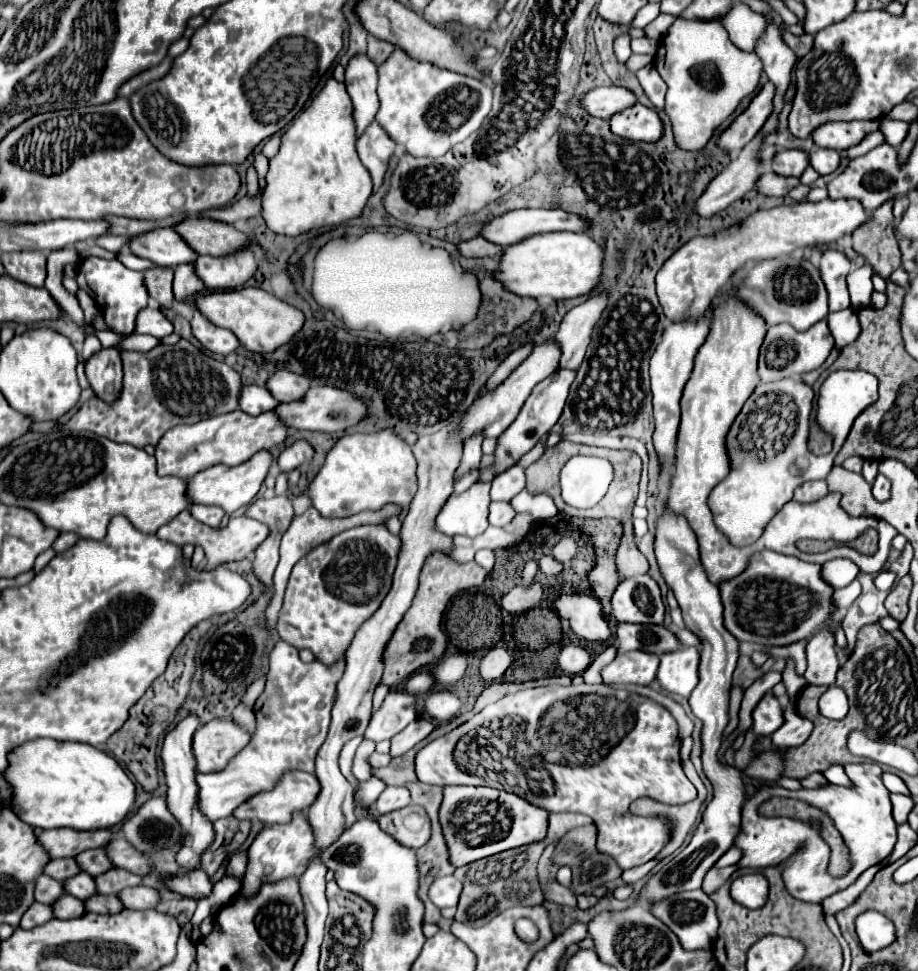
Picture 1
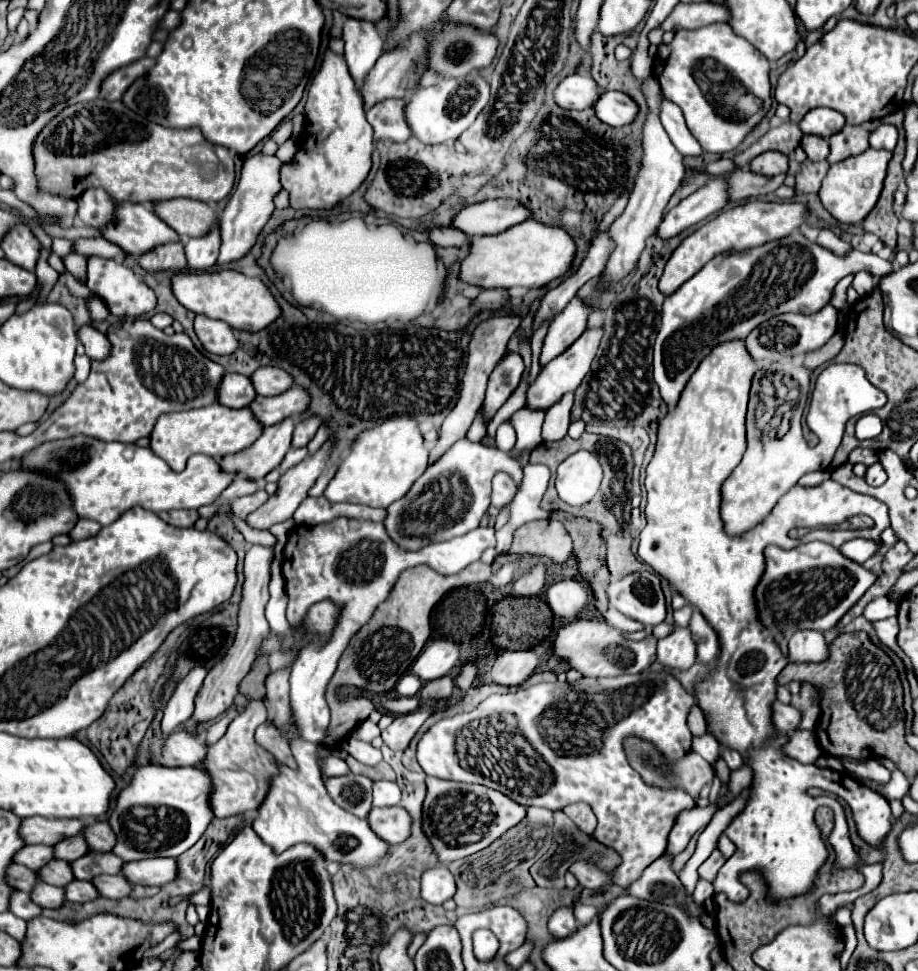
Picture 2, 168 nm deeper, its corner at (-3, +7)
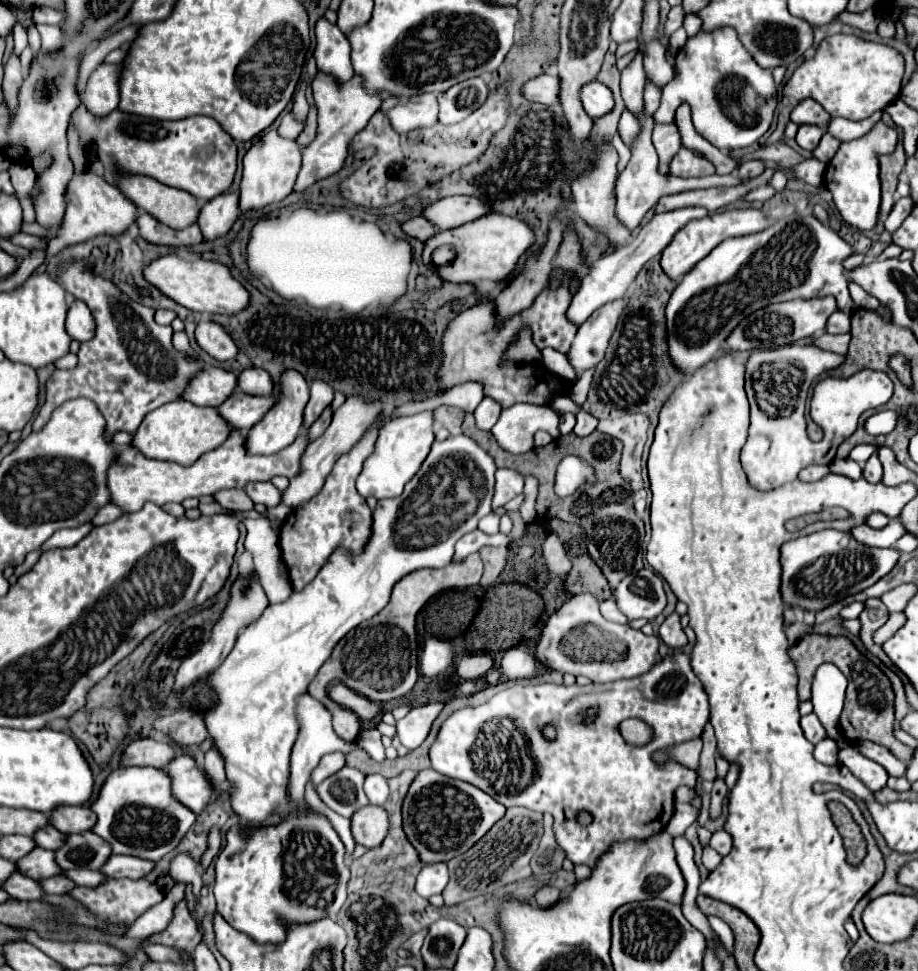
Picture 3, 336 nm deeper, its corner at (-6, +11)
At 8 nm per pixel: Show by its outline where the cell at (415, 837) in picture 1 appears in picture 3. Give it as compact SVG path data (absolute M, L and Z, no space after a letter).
M364 806L358 808L358 812L352 814L350 830L356 840L356 844L362 844L364 848L380 846L388 832L388 814L382 806Z

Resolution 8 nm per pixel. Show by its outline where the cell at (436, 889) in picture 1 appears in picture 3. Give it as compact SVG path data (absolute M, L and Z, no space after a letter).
M444 862L440 864L426 864L418 878L416 878L416 886L414 890L422 896L422 898L430 898L434 894L442 894L442 890L448 884L448 868Z

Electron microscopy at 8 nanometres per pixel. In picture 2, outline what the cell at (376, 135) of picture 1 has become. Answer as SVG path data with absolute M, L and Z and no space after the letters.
M387 98L371 108L367 108L367 120L375 130L375 142L391 140L391 142L407 142L411 130L403 120L403 102L397 98Z

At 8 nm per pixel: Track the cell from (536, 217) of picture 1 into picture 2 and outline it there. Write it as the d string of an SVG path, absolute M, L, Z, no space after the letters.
M485 200L465 206L459 216L455 216L453 226L469 232L469 236L493 236L529 220L531 216L533 212L517 200Z

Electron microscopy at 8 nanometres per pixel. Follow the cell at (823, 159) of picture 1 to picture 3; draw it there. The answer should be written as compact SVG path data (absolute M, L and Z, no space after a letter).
M802 124L798 126L798 134L796 134L796 142L800 148L804 150L814 150L822 138L822 128L820 126L812 126L812 124Z

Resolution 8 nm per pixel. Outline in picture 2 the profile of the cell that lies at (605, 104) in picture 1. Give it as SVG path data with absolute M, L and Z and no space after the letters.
M571 74L555 88L555 102L567 110L593 108L603 88L589 74Z

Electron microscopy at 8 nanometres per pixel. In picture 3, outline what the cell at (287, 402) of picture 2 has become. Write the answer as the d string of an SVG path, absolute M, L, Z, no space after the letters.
M238 388L218 406L218 414L236 430L248 432L274 404L274 396L246 396Z

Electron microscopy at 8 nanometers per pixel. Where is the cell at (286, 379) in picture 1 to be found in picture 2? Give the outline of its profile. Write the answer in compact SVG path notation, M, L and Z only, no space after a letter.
M263 366L263 368L259 368L251 376L251 382L255 382L257 394L263 394L263 396L283 394L285 390L289 390L295 384L293 376L287 370L275 368L275 366Z

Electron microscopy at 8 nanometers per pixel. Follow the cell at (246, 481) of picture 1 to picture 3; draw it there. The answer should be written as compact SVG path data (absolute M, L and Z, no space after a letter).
M292 368L284 370L282 376L280 376L280 390L278 390L278 396L276 396L276 404L246 434L248 452L250 454L276 454L282 448L290 446L296 440L296 436L300 434L306 402L308 402L308 384L304 380L304 376L300 372L296 372L296 370L292 370Z

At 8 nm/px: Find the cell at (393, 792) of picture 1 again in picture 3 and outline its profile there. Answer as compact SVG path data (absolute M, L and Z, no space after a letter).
M368 774L364 780L364 792L370 800L370 804L382 806L388 798L388 782L384 776L380 774Z

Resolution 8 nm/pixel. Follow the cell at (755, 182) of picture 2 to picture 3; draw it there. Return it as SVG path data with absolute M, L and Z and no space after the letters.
M766 168L766 172L754 180L748 180L742 186L734 186L734 188L708 188L708 190L688 190L688 192L680 192L674 196L664 196L662 200L658 200L654 214L662 214L668 210L678 210L678 208L688 208L688 206L702 206L708 212L716 212L718 208L724 208L736 200L740 200L748 190L760 186L764 180L768 180L774 174L772 168Z

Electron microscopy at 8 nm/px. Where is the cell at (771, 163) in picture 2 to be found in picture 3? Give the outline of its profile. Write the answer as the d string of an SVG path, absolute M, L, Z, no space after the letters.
M750 160L750 162L742 162L738 166L738 178L742 180L750 180L750 178L756 178L764 172L764 164L760 160Z

